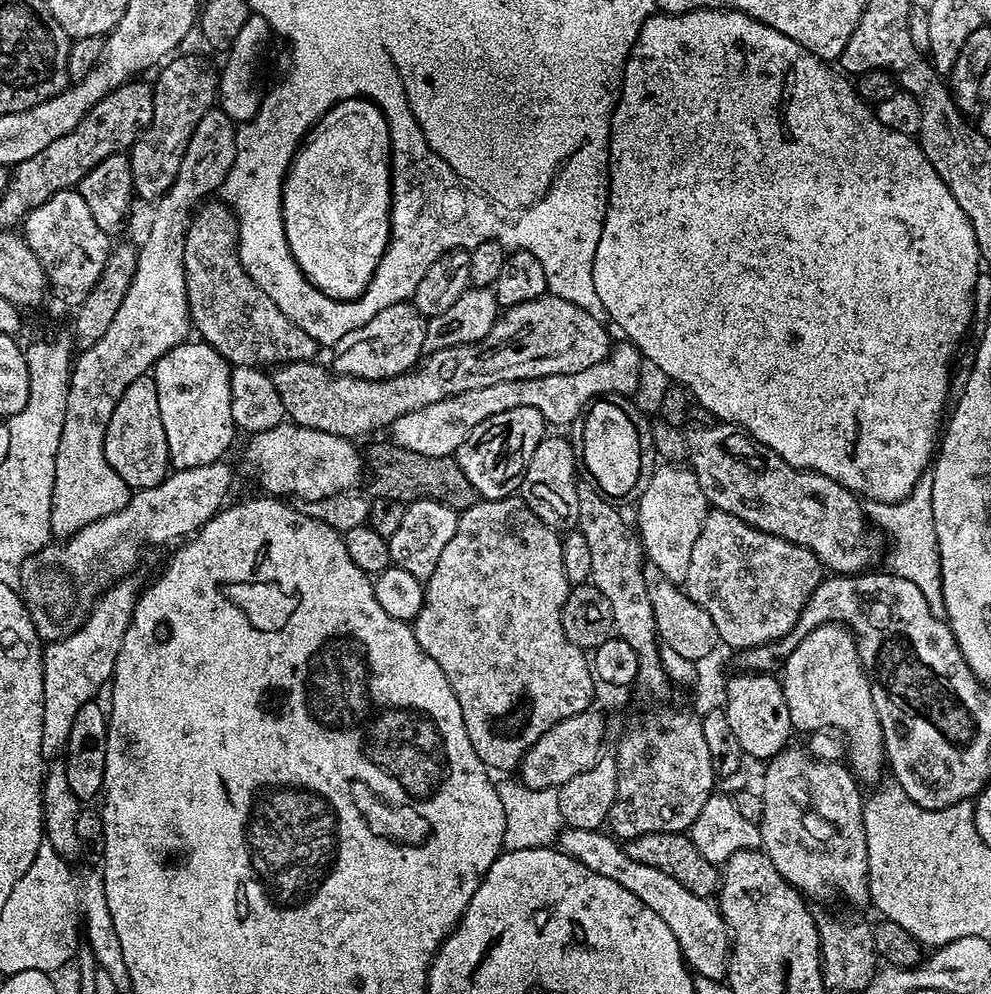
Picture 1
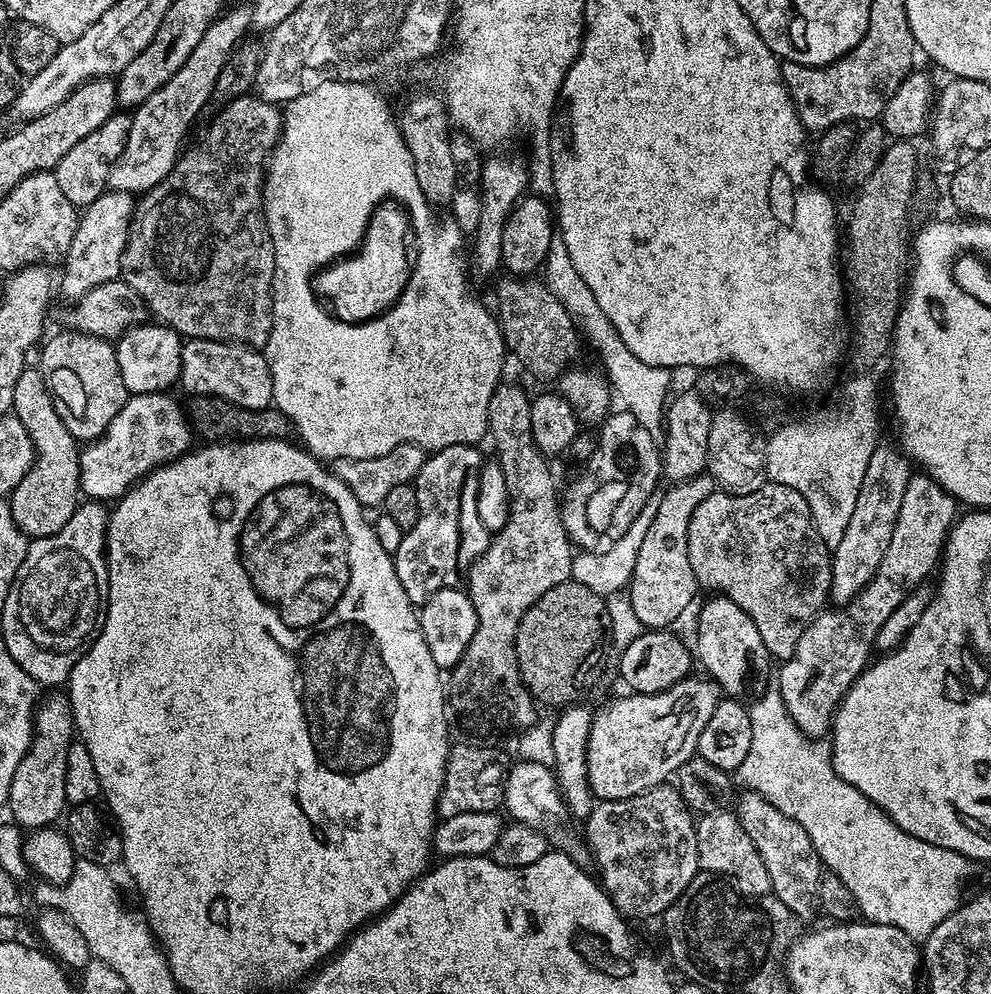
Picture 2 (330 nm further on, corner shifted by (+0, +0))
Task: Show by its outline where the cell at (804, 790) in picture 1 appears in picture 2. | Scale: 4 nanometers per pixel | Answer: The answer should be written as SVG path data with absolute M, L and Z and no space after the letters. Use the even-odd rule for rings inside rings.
M912 474L909 478L902 506L899 507L898 520L894 525L894 534L891 535L890 546L887 547L881 565L878 566L870 583L844 607L832 606L820 611L812 619L810 626L806 626L802 638L798 638L798 646L794 646L794 654L791 658L779 665L778 691L782 702L792 721L809 738L824 738L831 733L832 720L836 716L836 709L840 707L840 701L844 699L845 694L851 690L853 682L870 663L870 657L873 655L871 652L874 652L874 645L878 638L878 630L882 630L886 618L890 618L890 614L894 614L894 610L902 606L902 602L911 594L913 588L929 579L928 575L931 574L932 567L934 572L941 559L944 546L948 543L948 534L952 531L952 525L958 516L958 511L956 512L958 501L932 476L921 475Z

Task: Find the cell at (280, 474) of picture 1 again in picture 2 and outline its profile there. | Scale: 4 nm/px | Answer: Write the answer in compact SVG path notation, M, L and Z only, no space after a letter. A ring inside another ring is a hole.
M151 392L150 394L138 394L137 396L129 395L128 400L124 402L121 409L118 410L118 414L115 414L112 421L109 422L109 428L96 440L85 443L83 447L79 449L80 455L80 492L83 493L89 501L92 502L115 502L120 499L121 496L127 494L128 489L136 483L137 480L141 480L143 476L147 476L148 473L153 472L156 468L161 468L163 464L170 464L173 460L183 456L185 452L189 451L193 447L192 440L194 441L194 433L192 425L186 415L183 407L179 408L174 401L171 400L171 395L162 392Z

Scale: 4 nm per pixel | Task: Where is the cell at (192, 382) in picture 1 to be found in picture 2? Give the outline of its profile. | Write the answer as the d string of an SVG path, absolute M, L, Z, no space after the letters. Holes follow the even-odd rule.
M145 322L127 328L115 341L114 349L118 360L119 381L129 394L167 393L168 387L180 379L182 366L182 338L173 328L159 322Z

